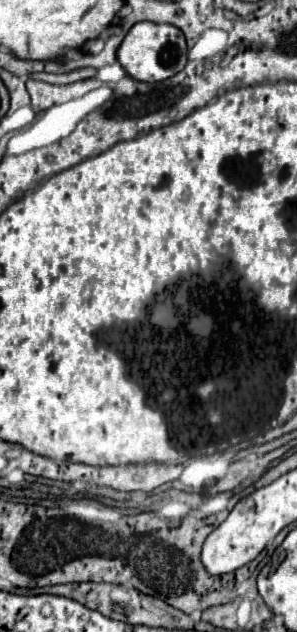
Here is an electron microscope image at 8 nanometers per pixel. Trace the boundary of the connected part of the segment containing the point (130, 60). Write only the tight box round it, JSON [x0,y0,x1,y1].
[117,22,187,82]

